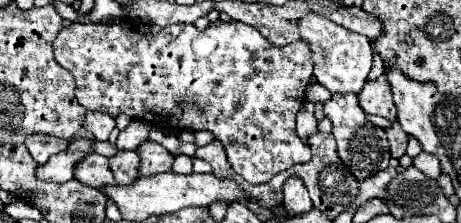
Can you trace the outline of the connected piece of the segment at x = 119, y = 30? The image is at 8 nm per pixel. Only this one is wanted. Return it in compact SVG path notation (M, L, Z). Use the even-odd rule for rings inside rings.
M118 19L112 23L72 23L70 27L64 27L64 31L60 31L60 35L54 41L54 57L58 61L60 67L64 67L66 71L72 73L72 77L76 79L76 99L82 107L86 107L88 111L102 111L108 113L110 117L118 117L120 113L126 113L130 117L138 117L144 119L152 125L158 125L162 131L170 131L170 129L184 129L184 131L210 131L214 135L214 139L218 139L228 155L228 161L232 165L232 169L242 175L248 183L266 183L270 181L276 173L296 165L296 163L308 163L310 155L310 147L298 137L296 133L296 113L304 103L304 89L312 77L312 57L310 57L310 47L308 41L300 39L296 43L290 43L288 47L272 47L272 43L268 43L254 27L248 27L246 23L224 23L224 21L214 21L210 23L204 31L198 31L194 25L168 25L168 27L158 27L158 25L146 25L146 23L136 23L132 19Z

